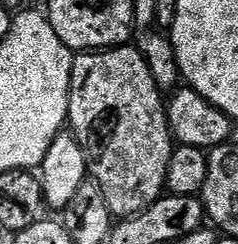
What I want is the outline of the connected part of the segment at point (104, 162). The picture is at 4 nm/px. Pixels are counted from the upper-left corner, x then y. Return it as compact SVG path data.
M133 45L82 52L72 64L68 126L84 152L89 177L104 192L104 200L115 219L143 214L163 197L166 190L166 173L176 143L170 133L170 121L166 119L167 103L162 94L144 56Z

